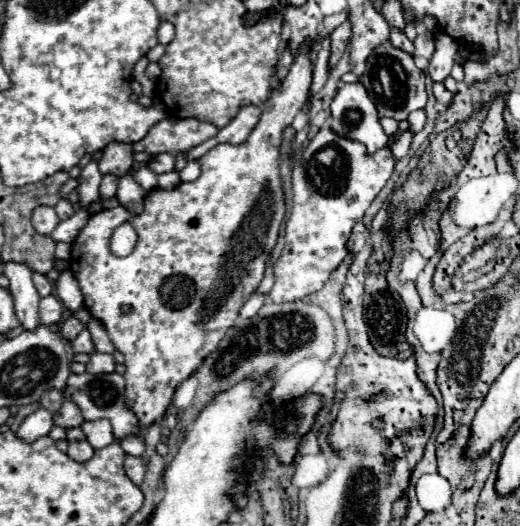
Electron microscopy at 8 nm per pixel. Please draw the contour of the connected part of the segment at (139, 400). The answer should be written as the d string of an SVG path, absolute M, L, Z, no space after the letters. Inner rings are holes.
M300 52L294 58L288 76L276 90L272 90L272 96L264 102L260 122L246 142L238 146L218 144L206 152L200 158L202 174L198 180L180 182L172 190L154 188L148 192L144 198L142 214L132 214L124 206L94 212L88 224L72 242L70 270L82 288L88 312L104 324L112 344L124 354L126 404L128 410L136 414L140 428L148 428L162 420L178 384L200 366L200 362L224 338L226 330L234 326L240 308L256 292L264 276L268 256L276 244L278 230L286 212L284 186L278 168L282 132L292 124L298 110L302 110L306 104L310 82L310 52ZM124 222L134 226L138 242L130 256L118 258L110 252L108 244L112 232ZM124 304L132 306L130 314L122 312Z

